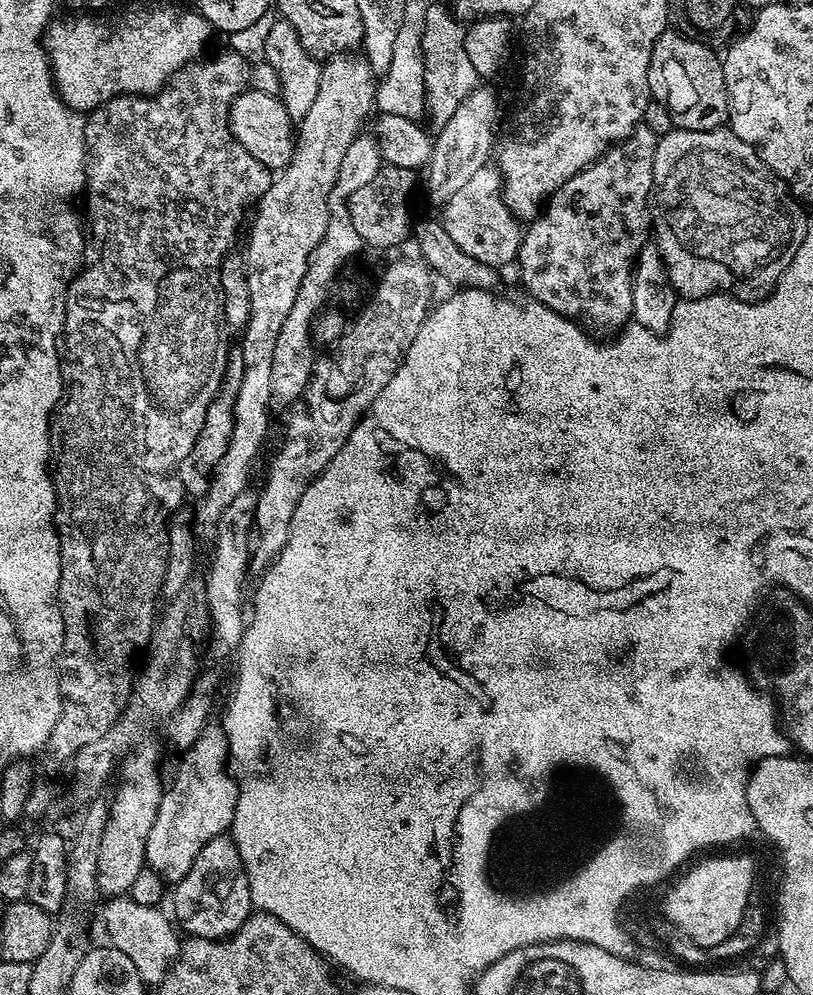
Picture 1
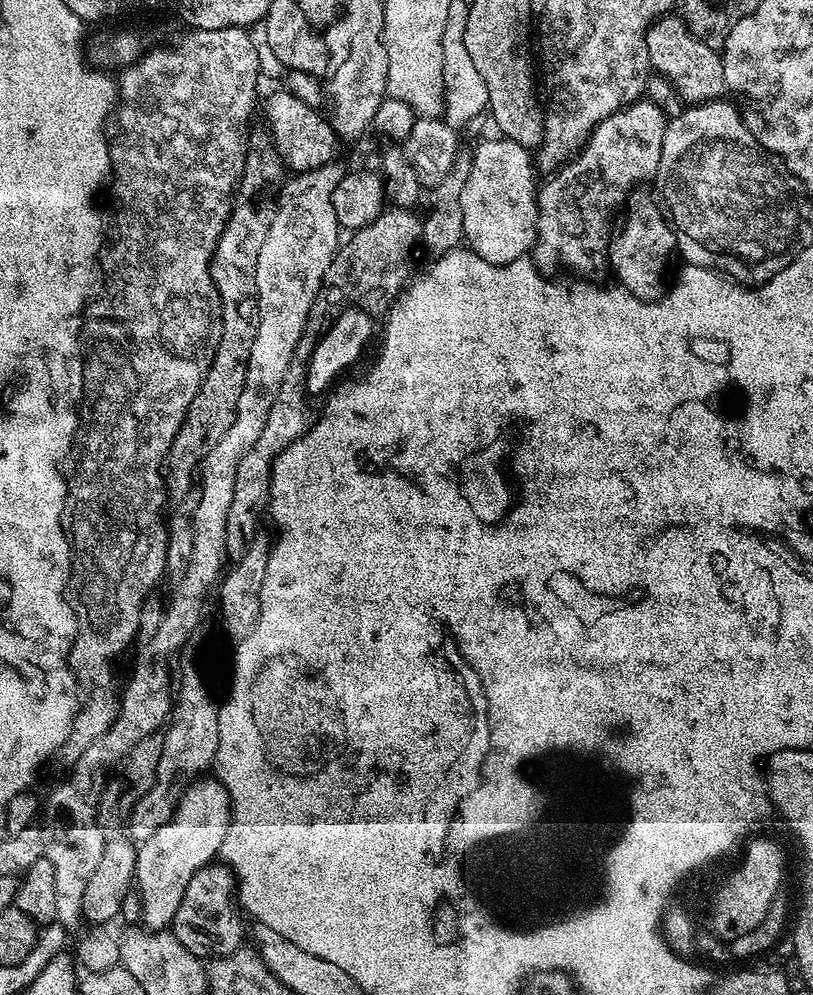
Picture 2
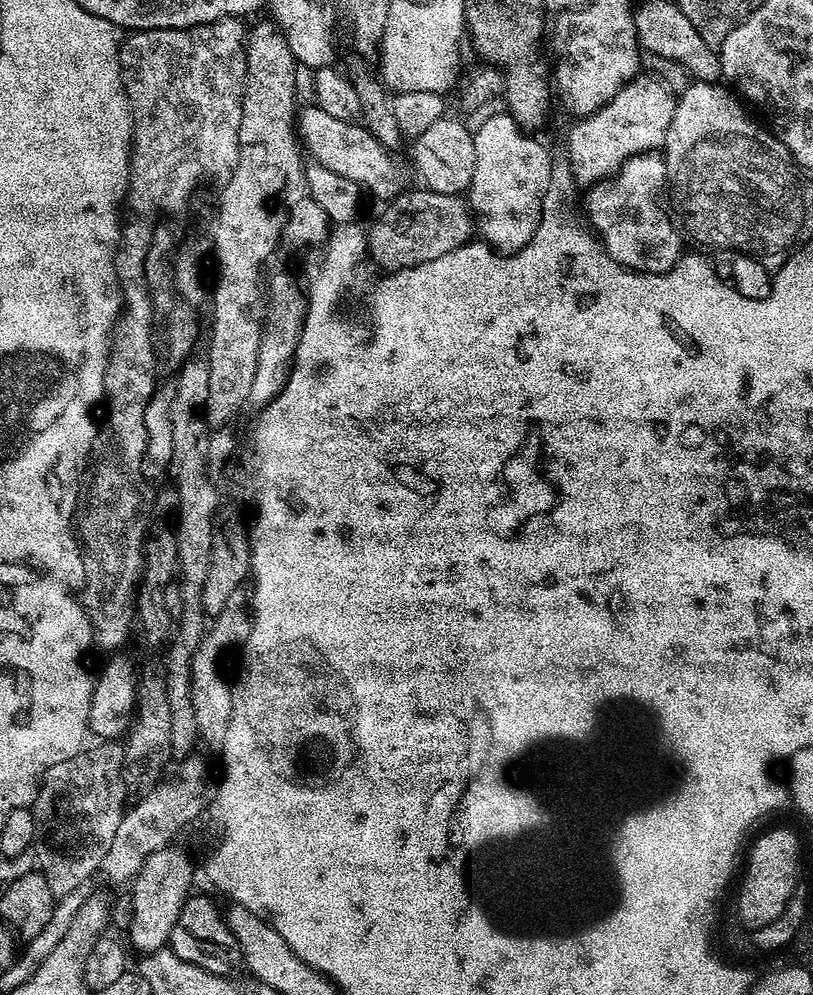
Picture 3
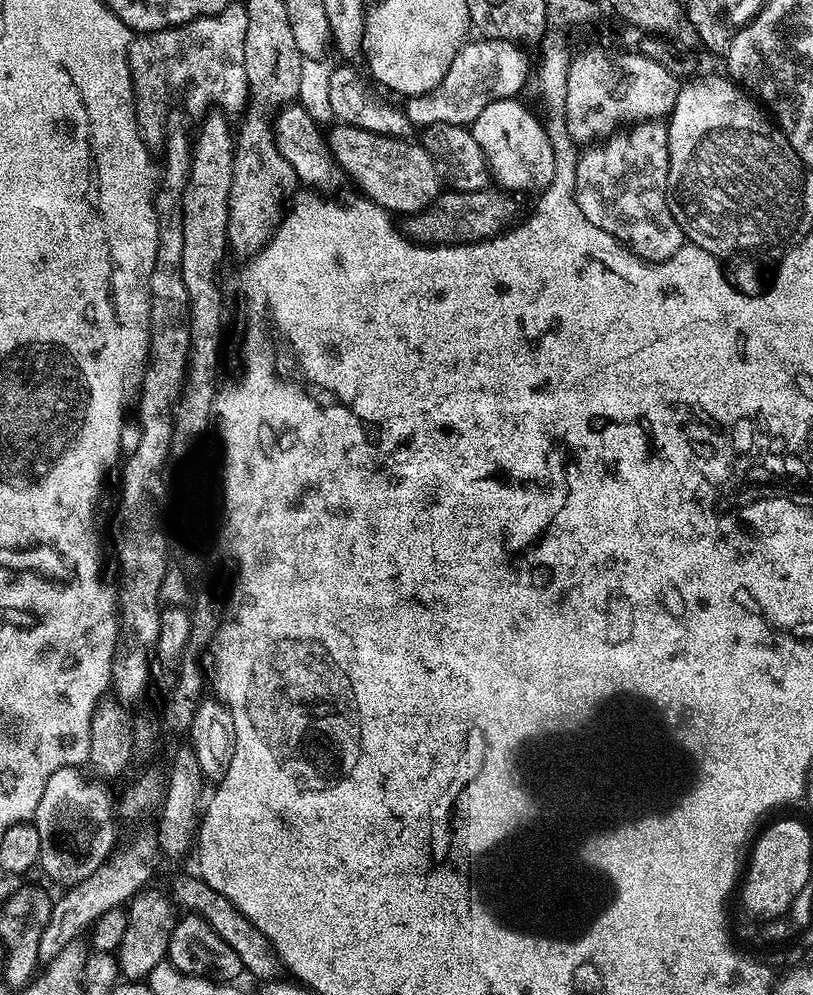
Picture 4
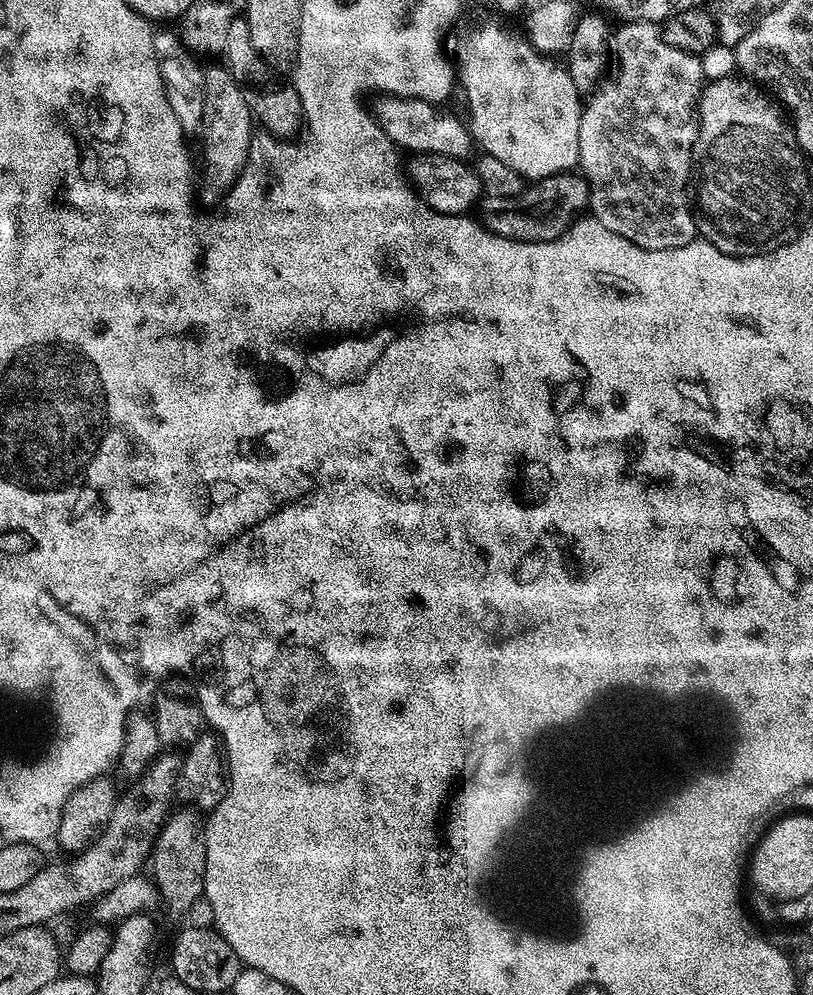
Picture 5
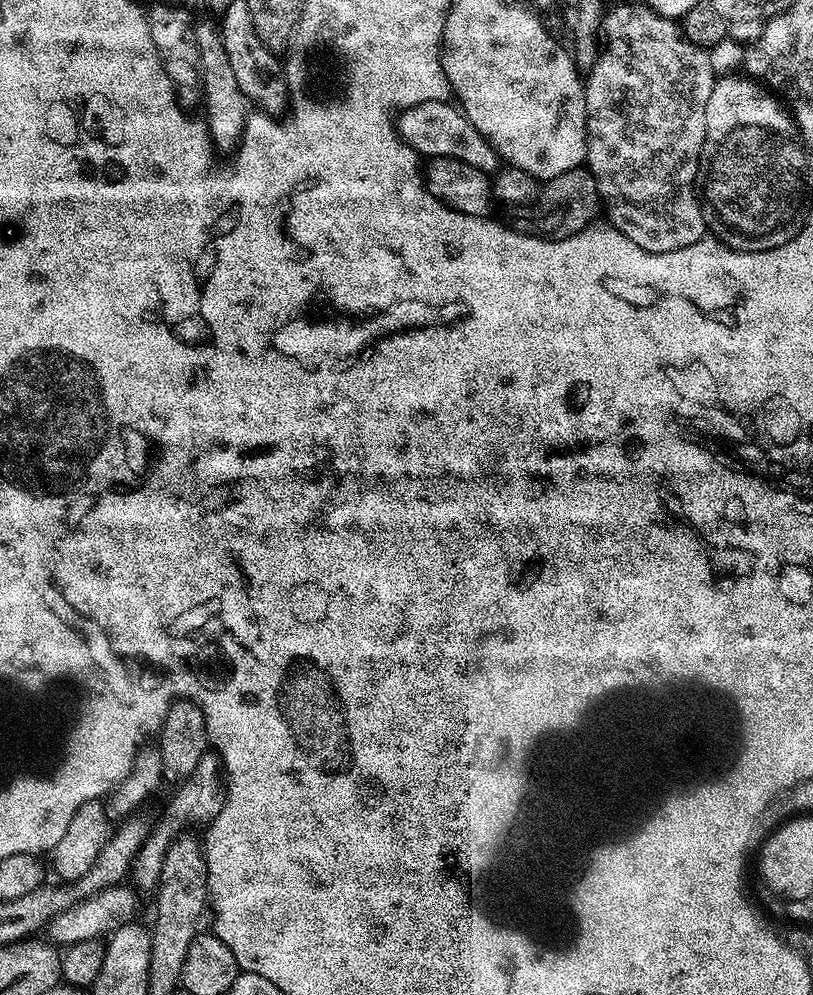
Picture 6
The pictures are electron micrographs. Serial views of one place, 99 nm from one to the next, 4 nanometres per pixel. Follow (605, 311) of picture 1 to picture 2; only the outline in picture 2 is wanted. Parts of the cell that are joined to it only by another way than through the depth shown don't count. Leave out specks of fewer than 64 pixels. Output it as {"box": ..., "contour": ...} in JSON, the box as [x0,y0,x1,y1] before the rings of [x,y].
{"box":[530,98,669,278],"contour":[[[647,98],[629,104],[621,112],[615,112],[592,131],[583,148],[559,169],[549,175],[548,180],[539,185],[536,193],[538,210],[538,230],[536,244],[532,247],[530,259],[541,272],[556,274],[560,267],[569,268],[576,278],[600,278],[609,267],[608,248],[612,245],[614,224],[612,215],[627,201],[633,192],[644,183],[651,181],[662,162],[662,138],[666,138],[669,117],[662,114],[658,106]]]}

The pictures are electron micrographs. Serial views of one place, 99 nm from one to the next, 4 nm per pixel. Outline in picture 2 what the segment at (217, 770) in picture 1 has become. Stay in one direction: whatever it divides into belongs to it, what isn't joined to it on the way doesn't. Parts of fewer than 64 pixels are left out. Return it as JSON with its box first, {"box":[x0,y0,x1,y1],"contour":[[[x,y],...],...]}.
{"box":[134,778,231,930],"contour":[[[197,778],[184,791],[172,820],[150,834],[150,838],[139,841],[134,852],[134,891],[142,902],[140,924],[143,927],[164,930],[171,925],[174,914],[178,914],[178,905],[182,903],[182,894],[186,894],[186,886],[190,886],[190,878],[220,856],[231,818],[228,792],[219,780]]]}

